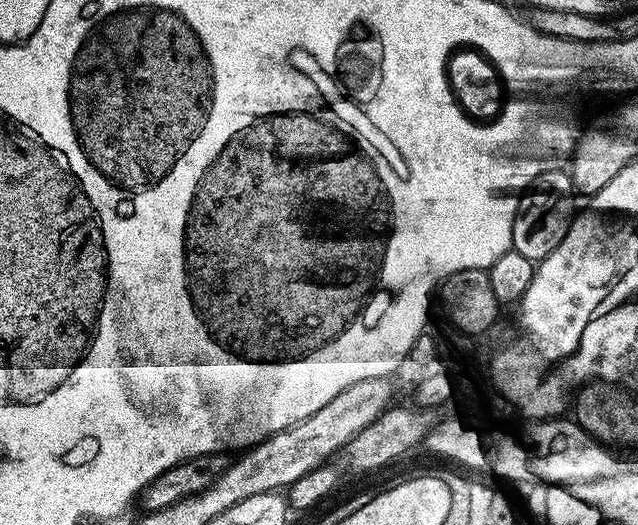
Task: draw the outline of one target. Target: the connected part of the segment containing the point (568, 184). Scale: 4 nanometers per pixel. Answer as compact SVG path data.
M567 170L547 171L538 176L529 187L524 188L520 196L512 230L512 250L533 261L545 259L550 253L554 253L554 249L558 249L558 241L566 237L577 214L576 199L578 200L578 195Z

